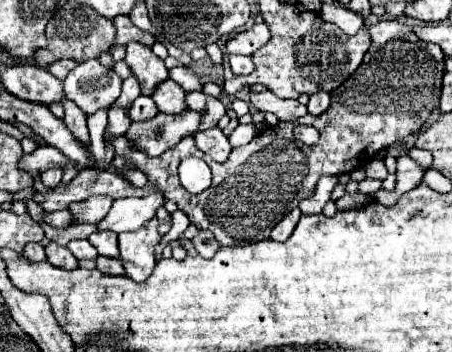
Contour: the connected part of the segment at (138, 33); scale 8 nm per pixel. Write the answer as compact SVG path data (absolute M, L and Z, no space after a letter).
M117 16L117 18L113 18L113 24L115 24L115 28L117 28L117 36L115 36L113 48L125 46L129 40L139 40L139 42L149 44L149 46L153 46L153 42L155 42L153 34L143 32L143 30L139 30L137 26L133 26L131 20L129 20L129 16Z

